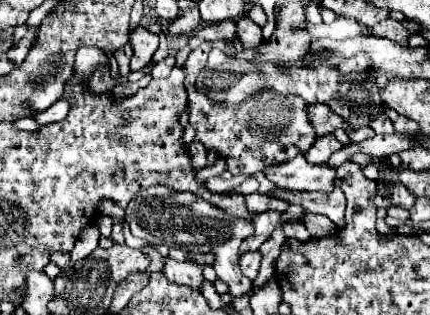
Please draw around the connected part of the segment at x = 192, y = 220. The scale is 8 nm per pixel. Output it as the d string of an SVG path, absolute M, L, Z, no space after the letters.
M154 185L134 195L134 199L126 207L124 221L130 227L134 237L150 241L152 245L168 245L168 247L198 247L200 253L214 255L214 271L218 279L230 285L230 295L240 297L246 295L252 287L252 281L240 271L240 245L246 237L254 233L254 221L228 215L224 209L208 203L202 197L182 191L170 191L170 187Z

